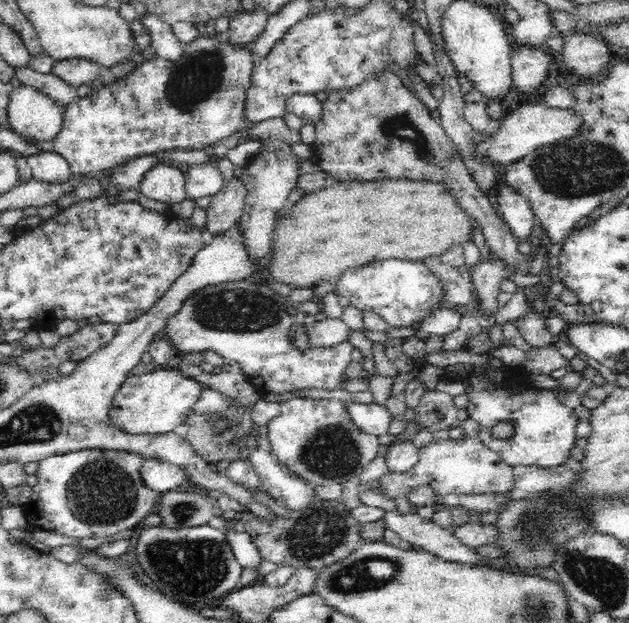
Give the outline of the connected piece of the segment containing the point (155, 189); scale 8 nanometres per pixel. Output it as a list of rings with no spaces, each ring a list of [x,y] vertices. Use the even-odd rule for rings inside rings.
[[[167,163],[154,166],[138,187],[144,196],[169,205],[190,199],[186,188],[186,175],[178,167]]]

